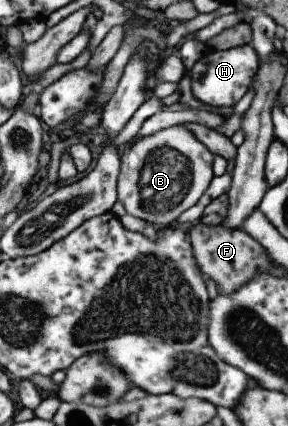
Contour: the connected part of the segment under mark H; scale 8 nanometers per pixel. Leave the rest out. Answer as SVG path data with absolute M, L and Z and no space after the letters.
M253 44L229 50L210 49L192 70L193 95L207 106L234 107L247 95L260 68L259 53Z

